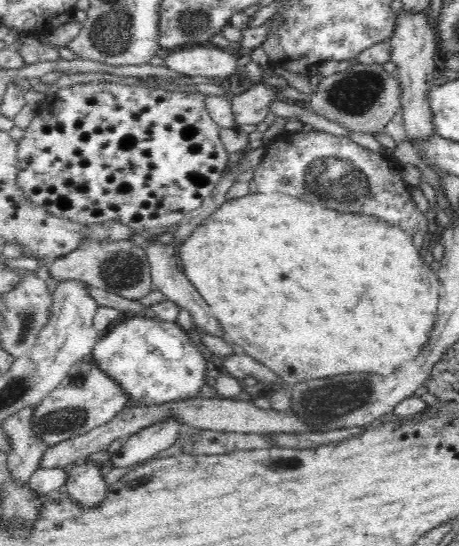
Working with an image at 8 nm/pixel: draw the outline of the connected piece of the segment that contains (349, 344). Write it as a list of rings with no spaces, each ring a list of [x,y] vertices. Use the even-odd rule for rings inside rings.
[[[278,192],[249,193],[234,201],[226,200],[212,216],[202,220],[202,224],[196,226],[192,234],[179,244],[176,254],[180,268],[210,305],[220,327],[224,329],[226,336],[223,339],[237,346],[256,361],[268,365],[290,385],[338,374],[350,374],[350,372],[390,376],[396,368],[403,366],[404,362],[416,360],[420,356],[422,348],[429,344],[429,335],[438,320],[436,308],[440,296],[440,279],[437,272],[422,260],[413,239],[410,239],[410,235],[405,230],[372,215],[341,213],[317,202],[305,202]]]

